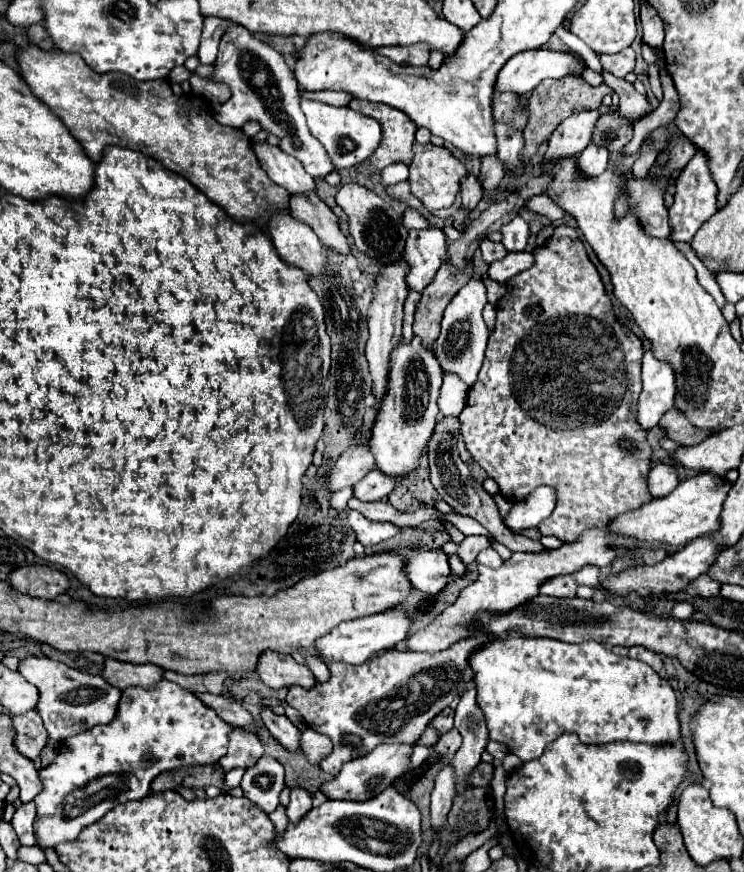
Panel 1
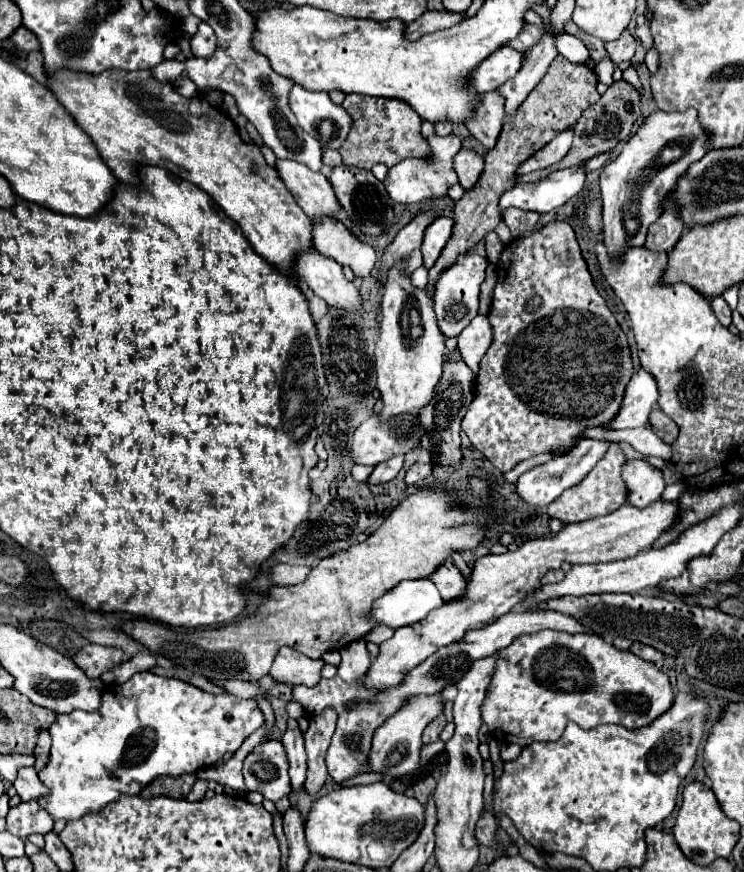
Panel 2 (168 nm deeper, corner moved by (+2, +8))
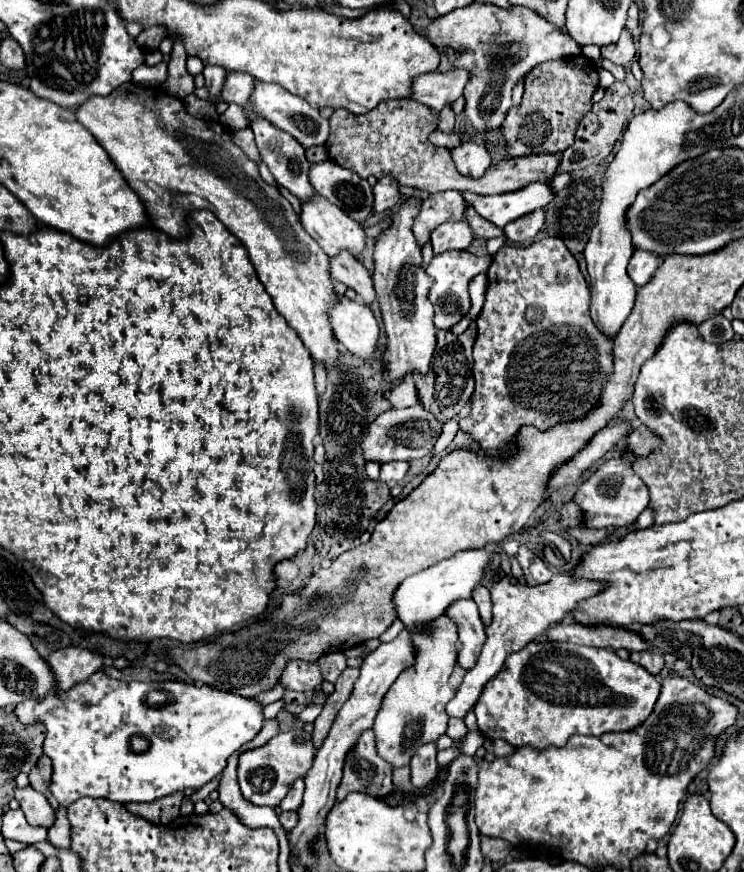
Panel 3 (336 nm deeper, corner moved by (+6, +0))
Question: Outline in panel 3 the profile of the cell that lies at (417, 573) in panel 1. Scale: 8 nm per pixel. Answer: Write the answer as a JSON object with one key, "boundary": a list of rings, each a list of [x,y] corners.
{"boundary":[[[458,600],[456,604],[452,604],[452,608],[448,608],[446,616],[452,618],[458,626],[458,634],[462,642],[462,648],[458,652],[458,664],[464,670],[470,670],[472,664],[476,664],[480,650],[486,642],[484,624],[478,616],[478,606],[474,600]]]}

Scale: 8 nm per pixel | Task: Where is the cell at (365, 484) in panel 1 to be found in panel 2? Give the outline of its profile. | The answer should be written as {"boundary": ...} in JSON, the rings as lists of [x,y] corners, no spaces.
{"boundary":[[[394,456],[392,460],[386,460],[384,464],[378,464],[374,468],[374,472],[368,476],[368,484],[384,484],[384,482],[390,482],[392,478],[398,476],[400,468],[402,468],[402,462],[404,462],[404,456]]]}

